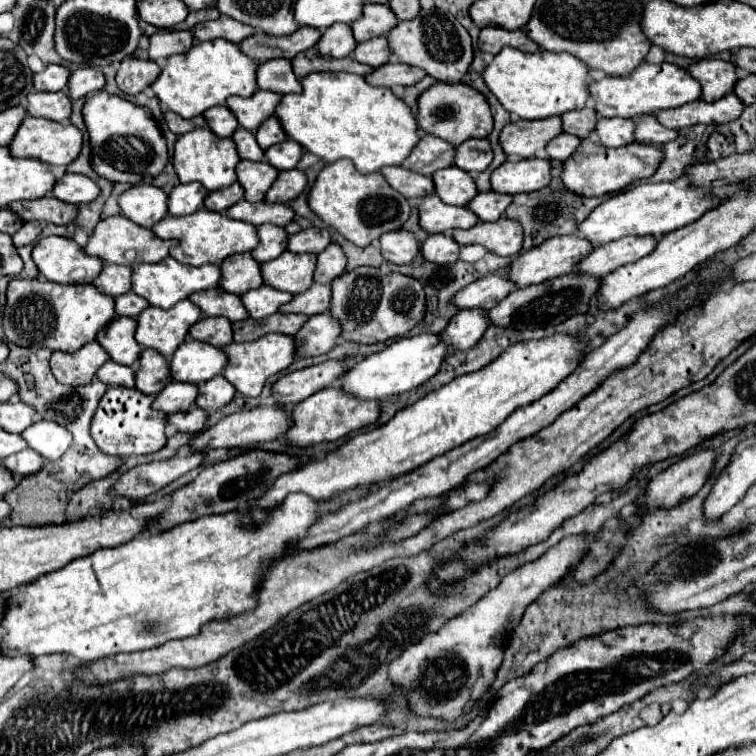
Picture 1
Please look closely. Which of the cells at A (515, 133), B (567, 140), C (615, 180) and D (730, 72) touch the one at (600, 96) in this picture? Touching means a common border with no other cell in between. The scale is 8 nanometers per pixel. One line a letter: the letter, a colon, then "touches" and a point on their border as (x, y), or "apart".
A: apart
B: apart
C: apart
D: touches (697, 81)

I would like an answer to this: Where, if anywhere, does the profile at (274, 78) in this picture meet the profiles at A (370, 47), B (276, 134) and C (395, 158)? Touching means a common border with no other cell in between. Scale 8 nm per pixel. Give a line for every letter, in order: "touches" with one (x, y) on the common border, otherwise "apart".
A: apart
B: apart
C: touches (294, 93)

